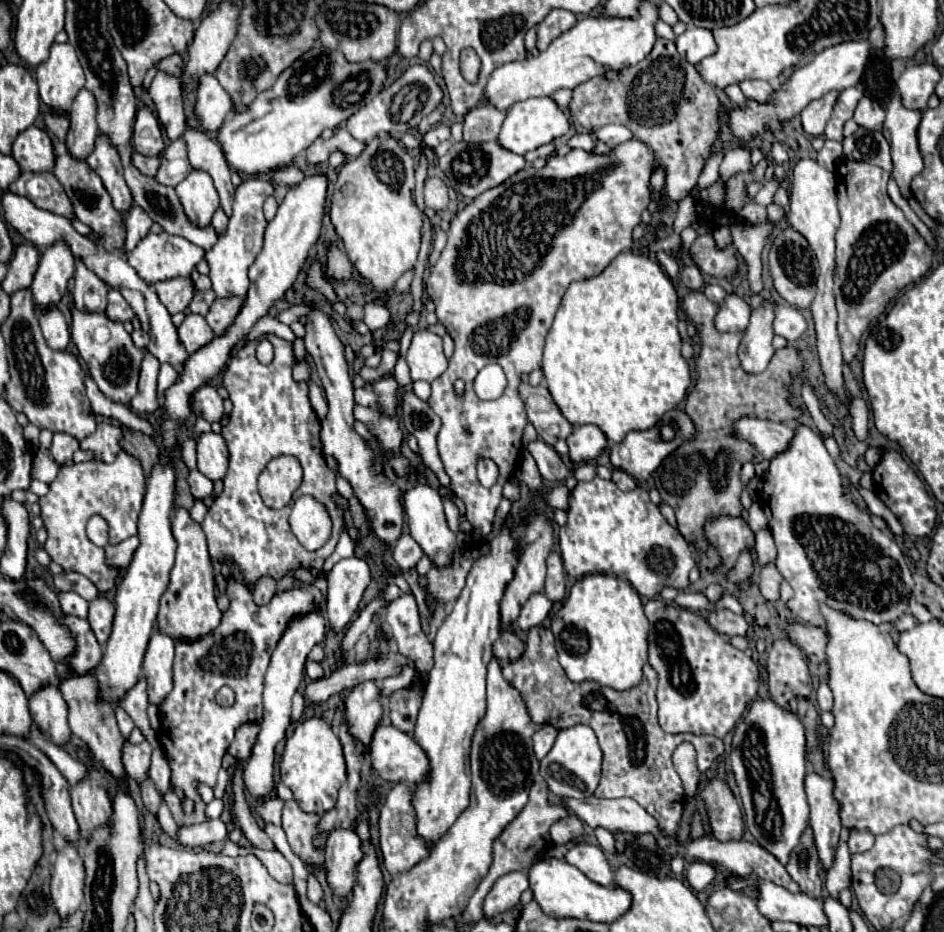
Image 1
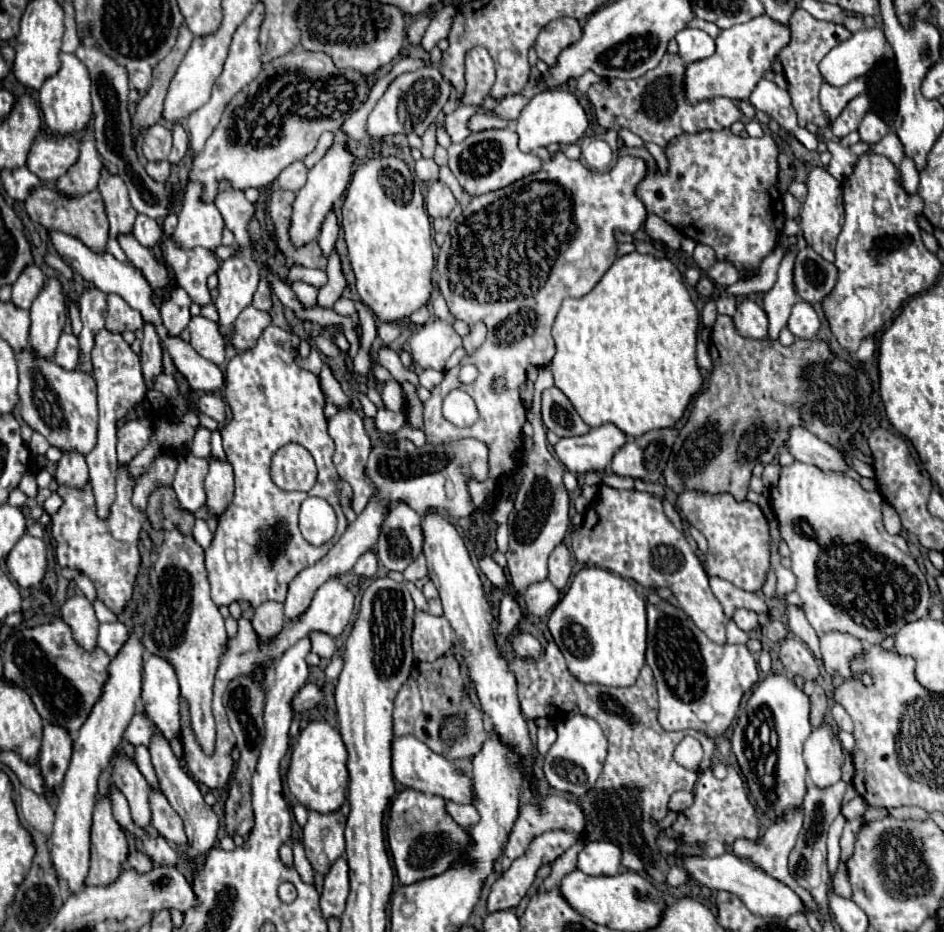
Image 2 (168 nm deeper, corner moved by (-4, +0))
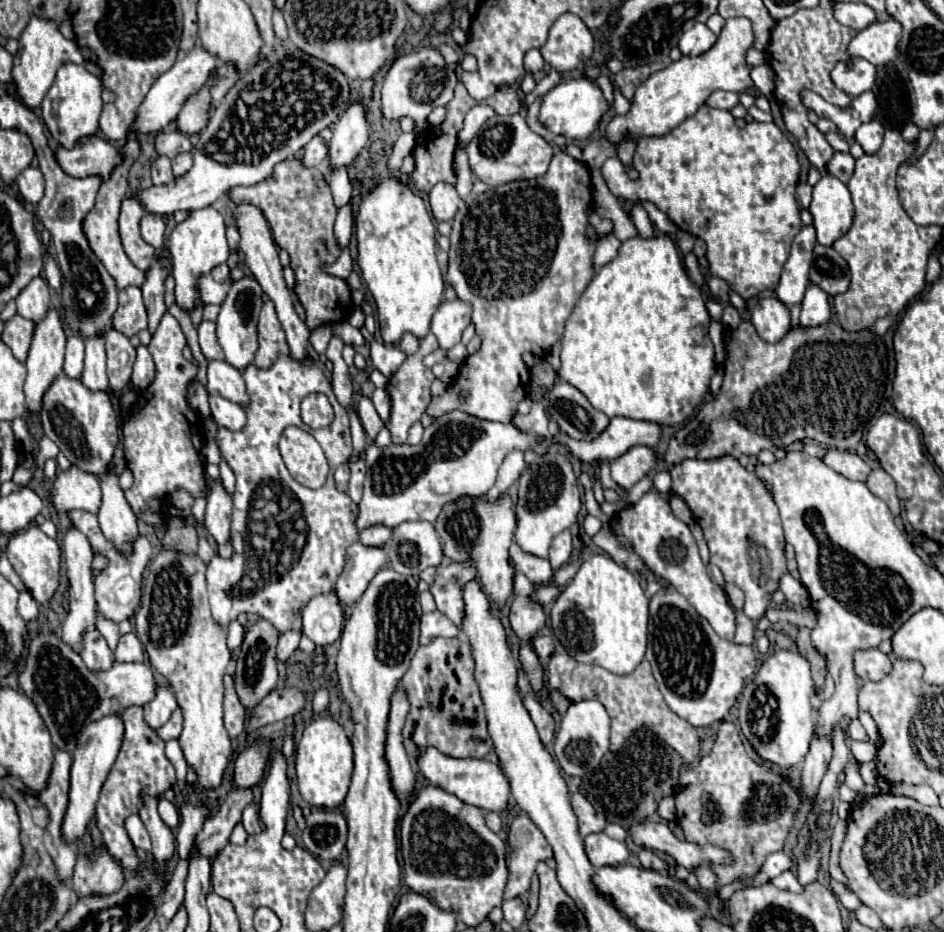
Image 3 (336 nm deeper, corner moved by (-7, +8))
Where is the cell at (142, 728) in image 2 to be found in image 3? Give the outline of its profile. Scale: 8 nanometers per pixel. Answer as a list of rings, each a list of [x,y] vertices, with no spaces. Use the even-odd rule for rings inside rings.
[[[176,708],[176,712],[170,716],[170,720],[168,720],[162,728],[158,728],[156,732],[158,732],[158,736],[160,736],[162,740],[178,738],[180,732],[182,732],[182,710]]]

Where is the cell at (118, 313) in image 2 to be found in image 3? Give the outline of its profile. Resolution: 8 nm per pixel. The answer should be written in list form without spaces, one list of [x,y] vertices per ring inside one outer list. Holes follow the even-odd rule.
[[[136,286],[120,290],[120,306],[114,314],[114,328],[124,336],[134,336],[140,330],[148,328],[146,308],[142,304],[142,292]]]

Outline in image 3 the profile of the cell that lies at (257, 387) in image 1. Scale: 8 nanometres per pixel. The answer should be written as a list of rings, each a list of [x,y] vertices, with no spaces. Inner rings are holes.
[[[280,356],[272,368],[258,370],[256,366],[248,366],[242,376],[250,394],[250,404],[246,408],[248,424],[240,432],[220,428],[216,436],[222,458],[236,476],[236,490],[232,494],[234,554],[230,560],[220,556],[210,560],[206,570],[208,598],[214,622],[222,628],[228,628],[228,624],[244,612],[270,620],[270,624],[284,634],[294,628],[302,630],[300,608],[312,596],[328,592],[336,584],[344,568],[346,548],[358,542],[360,536],[358,528],[354,528],[358,504],[334,484],[334,470],[352,454],[350,426],[346,410],[338,404],[332,386],[324,376],[322,364],[316,360],[300,364],[290,356]],[[310,392],[324,392],[330,398],[336,418],[328,428],[314,430],[302,422],[300,402]],[[290,424],[302,424],[302,428],[320,442],[328,458],[332,472],[326,484],[318,490],[294,482],[284,468],[278,440],[282,430]],[[270,506],[278,506],[280,518],[274,518]]]

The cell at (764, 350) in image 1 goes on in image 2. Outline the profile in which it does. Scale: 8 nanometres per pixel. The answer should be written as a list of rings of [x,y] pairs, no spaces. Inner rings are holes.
[[[799,240],[797,246],[783,256],[781,266],[779,266],[779,274],[777,274],[777,282],[763,298],[763,310],[769,318],[767,340],[777,340],[781,328],[789,320],[793,304],[797,302],[797,294],[793,288],[793,256],[795,256],[795,250],[803,248],[803,246],[805,246],[805,240]]]

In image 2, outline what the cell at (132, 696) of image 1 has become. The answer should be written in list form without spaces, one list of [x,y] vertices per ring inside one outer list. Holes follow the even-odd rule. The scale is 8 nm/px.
[[[153,734],[151,736],[151,742],[149,742],[149,752],[151,752],[151,762],[155,766],[155,772],[157,772],[157,778],[159,778],[159,786],[163,790],[163,794],[167,796],[169,804],[175,808],[175,812],[183,818],[183,824],[185,824],[185,832],[187,832],[187,838],[189,838],[189,854],[191,856],[201,856],[205,854],[217,840],[217,830],[219,830],[219,822],[221,822],[221,816],[215,814],[215,810],[205,804],[203,800],[203,794],[201,790],[193,784],[193,780],[181,770],[169,742],[161,736],[161,734]]]

